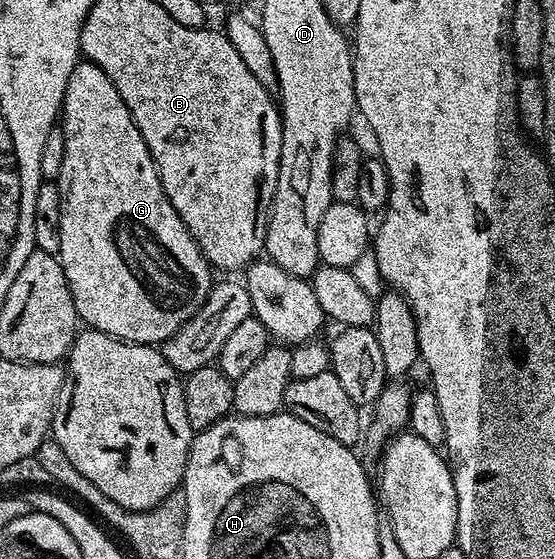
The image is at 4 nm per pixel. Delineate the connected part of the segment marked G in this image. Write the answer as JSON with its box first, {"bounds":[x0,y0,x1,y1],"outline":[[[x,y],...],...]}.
{"bounds":[58,60,214,346],"outline":[[[81,60],[76,63],[74,72],[70,72],[70,84],[66,84],[62,107],[62,129],[65,156],[62,157],[61,174],[58,179],[60,199],[62,200],[62,224],[60,225],[62,244],[58,257],[72,293],[77,319],[85,327],[101,330],[112,338],[122,339],[123,342],[137,342],[143,346],[156,346],[164,343],[168,338],[172,338],[202,308],[214,283],[213,267],[209,266],[206,256],[198,248],[194,236],[190,236],[186,224],[182,224],[178,212],[174,212],[174,208],[160,183],[154,160],[146,148],[146,140],[142,140],[132,119],[132,114],[126,108],[122,96],[118,96],[118,88],[114,84],[114,80],[110,80],[110,76],[106,76],[106,72],[102,72],[102,68],[98,68],[98,64]]]}

